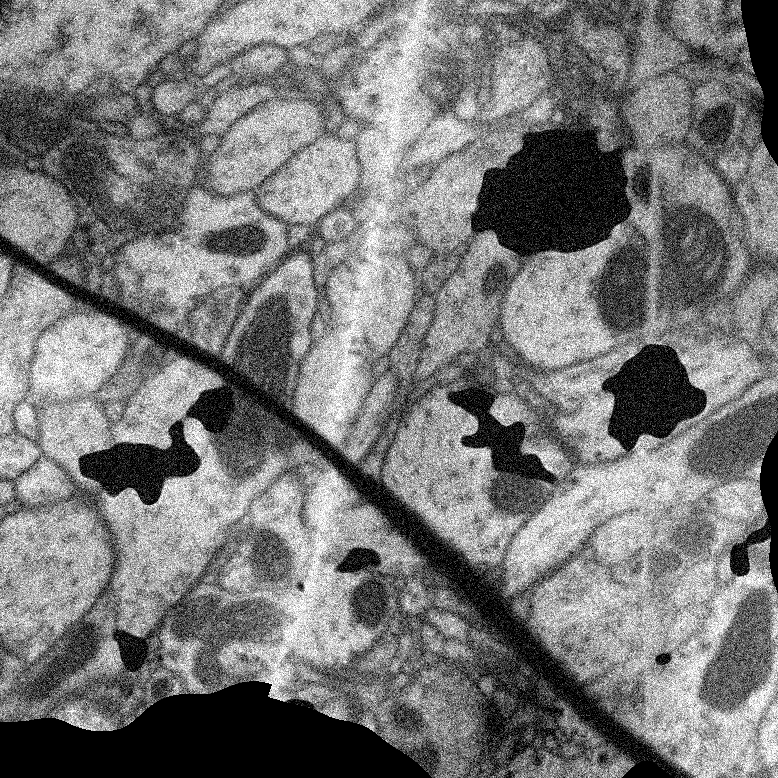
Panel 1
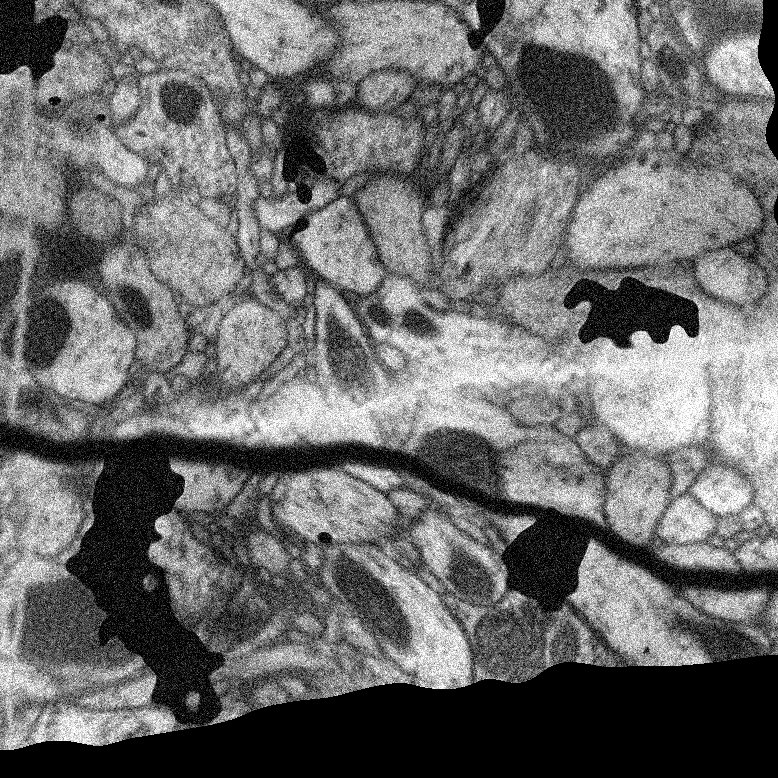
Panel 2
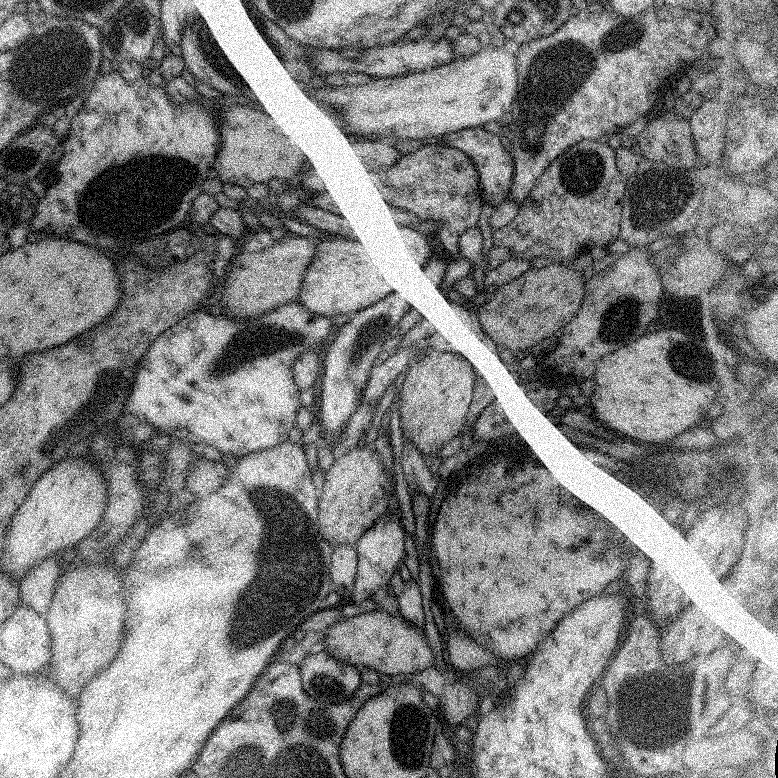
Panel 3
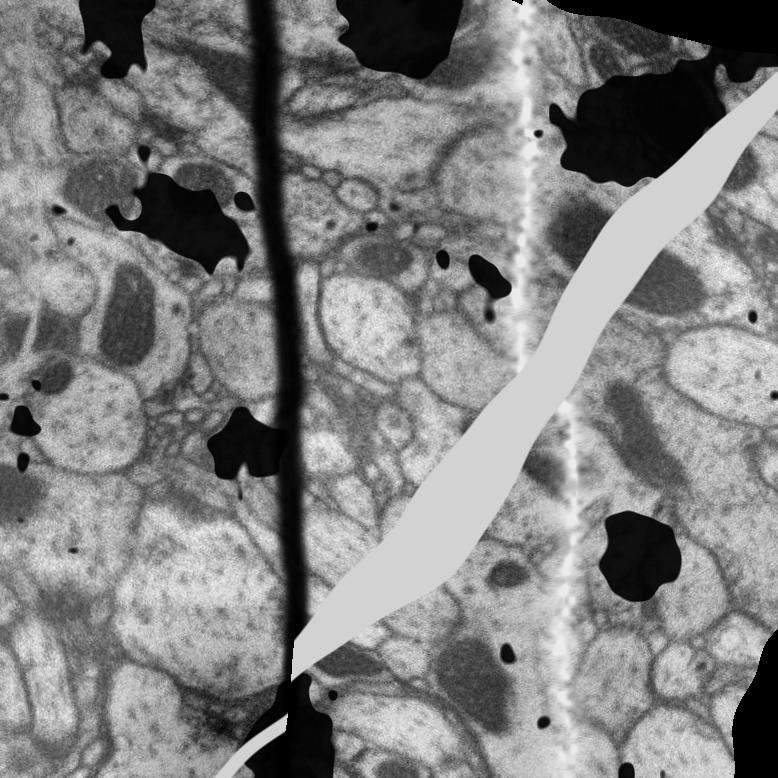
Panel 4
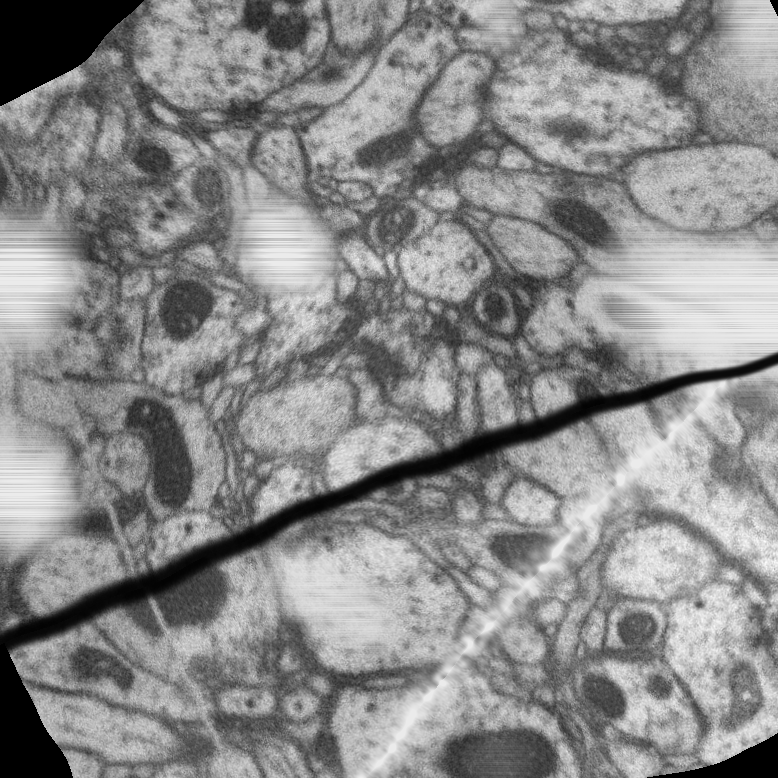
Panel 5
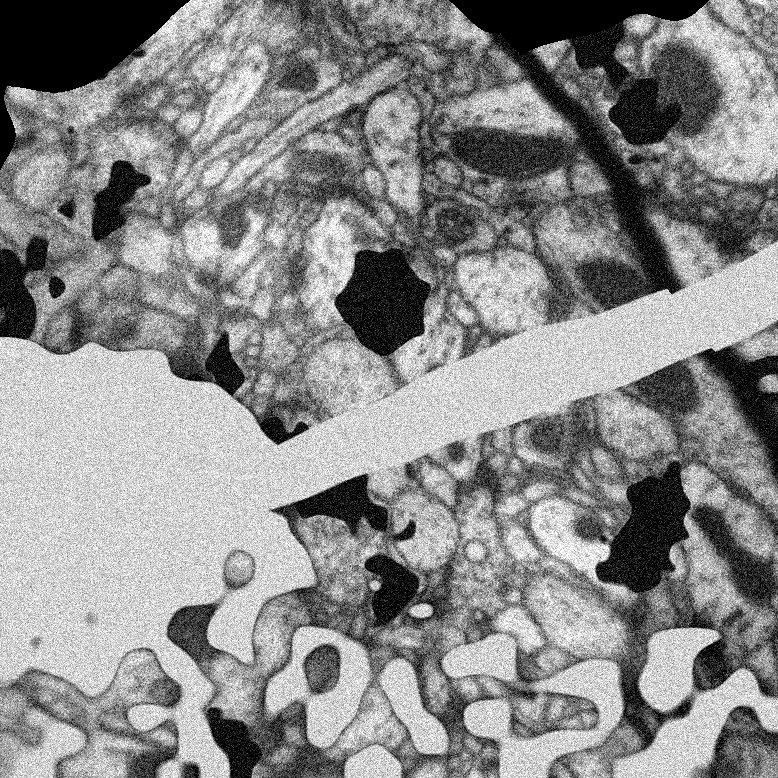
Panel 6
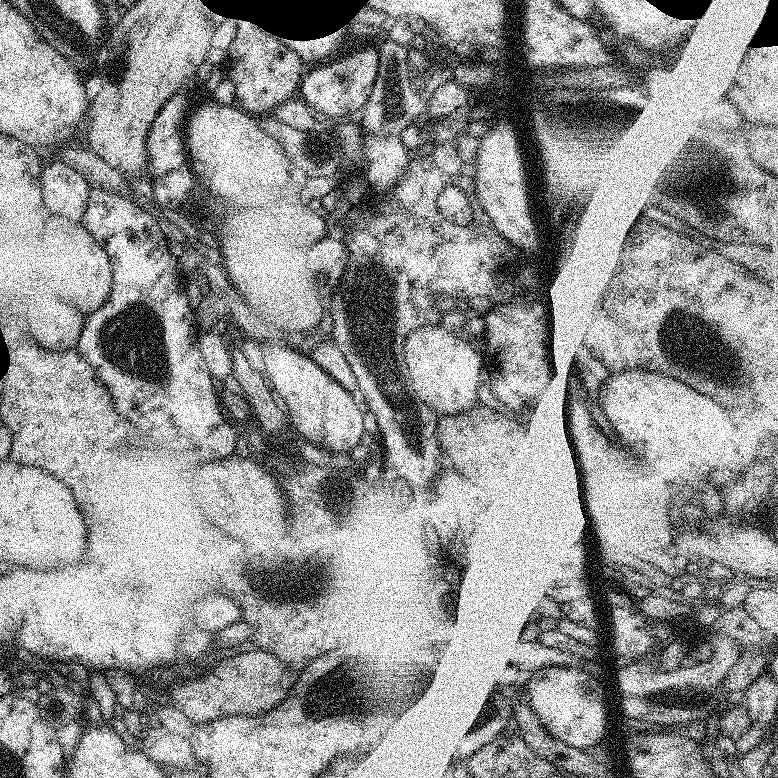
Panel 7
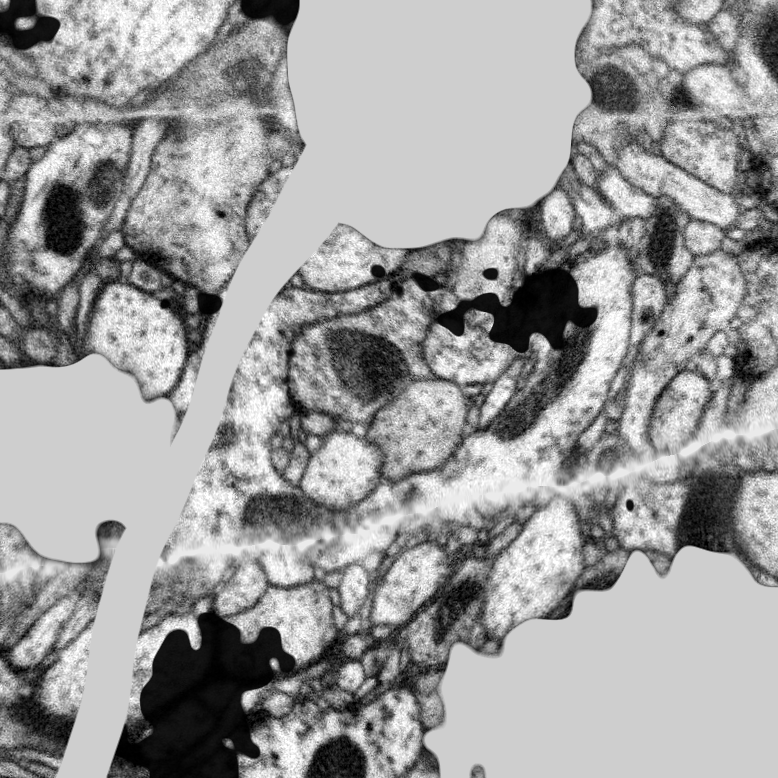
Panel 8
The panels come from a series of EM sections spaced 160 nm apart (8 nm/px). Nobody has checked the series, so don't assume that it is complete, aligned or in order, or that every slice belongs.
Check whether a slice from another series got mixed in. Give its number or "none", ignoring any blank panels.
none

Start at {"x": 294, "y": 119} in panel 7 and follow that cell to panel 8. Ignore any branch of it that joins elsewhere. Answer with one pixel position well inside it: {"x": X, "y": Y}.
{"x": 27, "y": 654}

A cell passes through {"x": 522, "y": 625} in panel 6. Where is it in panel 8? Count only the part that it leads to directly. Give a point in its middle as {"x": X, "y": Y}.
{"x": 283, "y": 570}

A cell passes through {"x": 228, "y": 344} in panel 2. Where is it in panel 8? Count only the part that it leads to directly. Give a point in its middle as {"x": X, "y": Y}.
{"x": 348, "y": 469}

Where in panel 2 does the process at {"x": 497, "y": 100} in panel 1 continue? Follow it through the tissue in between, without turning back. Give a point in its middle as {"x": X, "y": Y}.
{"x": 126, "y": 100}

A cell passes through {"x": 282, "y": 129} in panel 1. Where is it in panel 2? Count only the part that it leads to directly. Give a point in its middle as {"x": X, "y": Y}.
{"x": 397, "y": 223}

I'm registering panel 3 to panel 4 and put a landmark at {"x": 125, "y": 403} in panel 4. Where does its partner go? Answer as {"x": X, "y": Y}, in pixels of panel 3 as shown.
{"x": 611, "y": 377}

